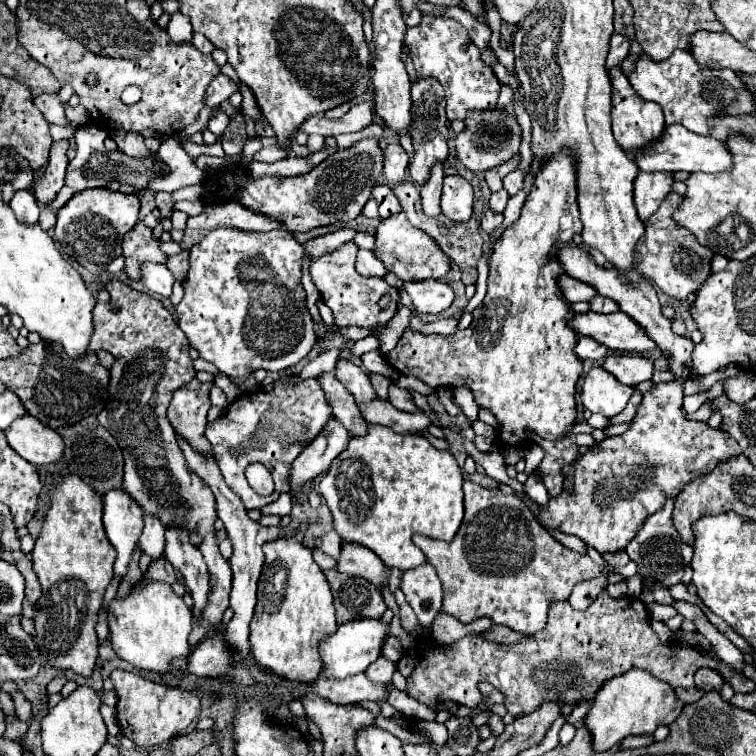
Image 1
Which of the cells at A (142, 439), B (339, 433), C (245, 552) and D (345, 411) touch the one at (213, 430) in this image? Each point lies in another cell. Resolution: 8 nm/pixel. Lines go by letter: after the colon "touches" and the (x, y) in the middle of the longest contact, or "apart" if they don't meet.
A: apart
B: touches (303, 450)
C: touches (221, 474)
D: touches (325, 397)

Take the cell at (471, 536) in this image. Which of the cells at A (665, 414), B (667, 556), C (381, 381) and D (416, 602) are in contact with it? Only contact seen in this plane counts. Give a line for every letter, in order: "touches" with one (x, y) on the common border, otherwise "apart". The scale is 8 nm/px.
A: touches (540, 522)
B: touches (635, 565)
C: apart
D: touches (440, 581)

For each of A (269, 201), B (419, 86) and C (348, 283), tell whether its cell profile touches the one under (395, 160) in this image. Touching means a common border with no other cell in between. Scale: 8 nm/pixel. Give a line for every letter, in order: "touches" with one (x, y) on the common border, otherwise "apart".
A: touches (382, 163)
B: touches (407, 170)
C: apart

